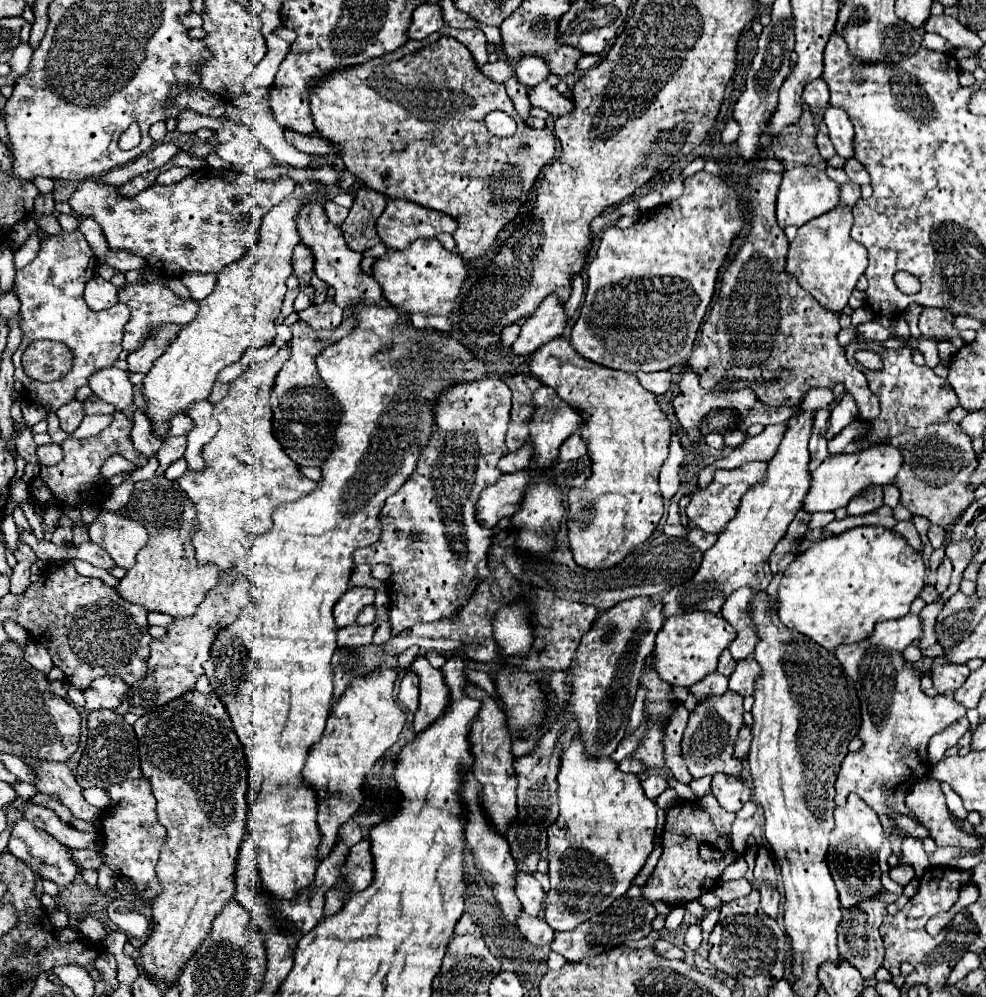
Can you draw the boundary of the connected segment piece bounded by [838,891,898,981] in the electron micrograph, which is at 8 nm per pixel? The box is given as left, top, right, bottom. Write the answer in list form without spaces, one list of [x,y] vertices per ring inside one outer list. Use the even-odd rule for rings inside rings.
[[[884,891],[884,895],[880,899],[874,901],[864,901],[852,909],[848,909],[842,915],[840,927],[838,927],[838,949],[840,949],[840,957],[844,957],[848,963],[852,963],[864,981],[872,979],[876,975],[876,971],[882,967],[884,961],[884,947],[882,947],[882,937],[878,933],[878,927],[882,923],[886,908],[890,903],[894,903],[898,897],[893,893]]]

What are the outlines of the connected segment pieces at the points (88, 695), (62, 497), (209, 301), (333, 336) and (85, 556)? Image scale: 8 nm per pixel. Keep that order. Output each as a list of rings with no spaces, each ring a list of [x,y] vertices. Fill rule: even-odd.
[[[98,677],[84,691],[84,699],[86,699],[84,707],[88,711],[116,709],[126,691],[128,691],[128,687],[120,677]]]
[[[116,411],[114,423],[110,427],[106,427],[102,433],[88,437],[88,439],[74,439],[74,437],[64,439],[64,443],[62,443],[64,459],[52,467],[40,467],[40,475],[32,481],[32,487],[30,487],[32,499],[38,505],[56,505],[59,503],[63,506],[80,505],[84,499],[94,499],[94,495],[98,493],[100,467],[114,453],[124,455],[126,459],[134,461],[138,467],[146,465],[148,461],[142,457],[142,453],[138,453],[132,447],[130,429],[132,429],[132,421],[128,417],[124,417],[120,411]]]
[[[288,197],[264,215],[258,245],[252,251],[248,251],[240,261],[230,263],[218,275],[218,283],[216,283],[214,293],[210,297],[206,297],[204,301],[200,301],[198,317],[192,323],[188,323],[186,327],[182,327],[176,341],[168,347],[168,351],[160,359],[154,361],[152,369],[142,379],[142,397],[146,401],[144,413],[150,419],[152,433],[156,437],[166,439],[170,435],[170,419],[176,413],[186,413],[194,403],[208,399],[210,391],[216,383],[218,373],[226,365],[236,363],[246,349],[272,345],[272,341],[276,337],[274,319],[280,315],[282,301],[284,301],[284,295],[286,295],[286,283],[284,281],[292,275],[292,251],[294,251],[296,243],[300,241],[300,235],[296,231],[296,217],[306,203],[310,203],[310,199]]]
[[[344,315],[344,321],[334,329],[334,331],[314,331],[306,321],[296,321],[292,327],[292,341],[290,341],[290,359],[284,363],[284,367],[280,369],[278,377],[276,377],[276,385],[272,389],[272,397],[270,397],[270,403],[272,403],[272,411],[274,411],[274,435],[276,439],[280,441],[284,453],[294,461],[298,463],[300,467],[320,467],[322,461],[328,457],[328,453],[332,451],[332,443],[334,443],[334,431],[336,427],[340,425],[340,403],[332,397],[332,393],[328,391],[328,387],[324,385],[324,381],[320,379],[318,375],[318,369],[316,369],[316,355],[324,349],[324,345],[328,343],[336,343],[336,339],[348,335],[348,331],[352,329],[352,317],[350,315]]]
[[[82,543],[80,547],[76,547],[76,545],[72,545],[72,547],[68,547],[66,549],[66,553],[64,553],[64,559],[82,559],[82,561],[88,561],[88,563],[92,563],[92,565],[96,565],[96,567],[104,567],[104,569],[110,569],[110,567],[114,567],[114,561],[108,557],[108,553],[102,549],[102,547],[98,547],[96,543]]]

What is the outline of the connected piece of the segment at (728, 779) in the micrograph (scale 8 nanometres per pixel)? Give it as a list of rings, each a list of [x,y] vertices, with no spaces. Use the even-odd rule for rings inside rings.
[[[716,773],[712,781],[712,793],[726,811],[738,811],[746,801],[752,799],[752,787],[744,779]]]

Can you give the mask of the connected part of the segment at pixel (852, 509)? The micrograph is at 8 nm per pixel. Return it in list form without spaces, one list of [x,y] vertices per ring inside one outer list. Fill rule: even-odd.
[[[872,485],[860,495],[856,495],[848,505],[848,515],[866,515],[882,505],[882,487]]]

